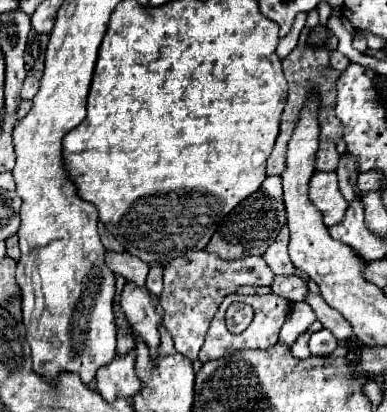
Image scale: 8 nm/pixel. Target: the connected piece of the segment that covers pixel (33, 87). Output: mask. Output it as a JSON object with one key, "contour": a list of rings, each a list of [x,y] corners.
{"contour":[[[27,77],[25,83],[23,83],[23,89],[21,89],[21,97],[23,99],[33,99],[39,91],[39,81],[35,77]]]}

